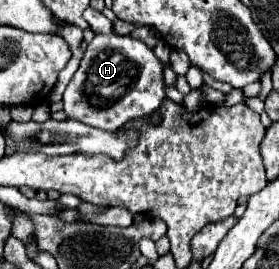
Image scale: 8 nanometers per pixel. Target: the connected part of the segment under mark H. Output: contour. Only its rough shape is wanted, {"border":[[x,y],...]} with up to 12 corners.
{"border":[[96,34],[66,86],[68,118],[158,122],[162,64],[144,42]]}

